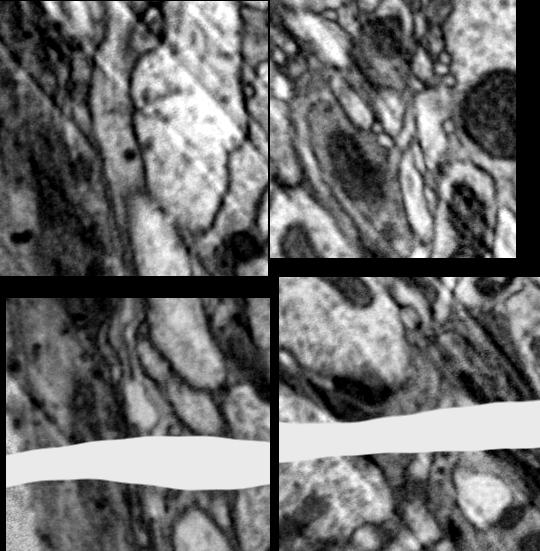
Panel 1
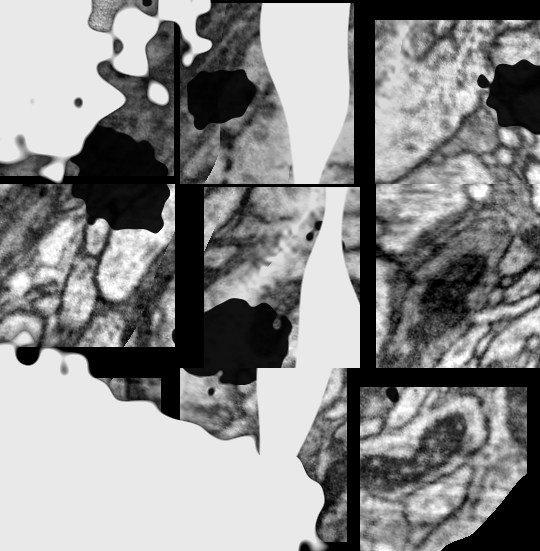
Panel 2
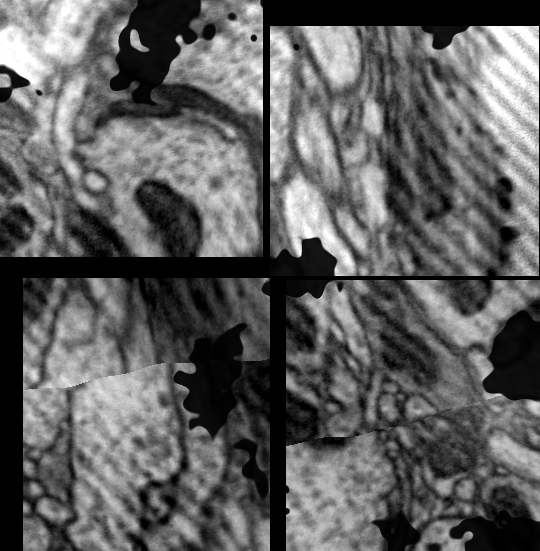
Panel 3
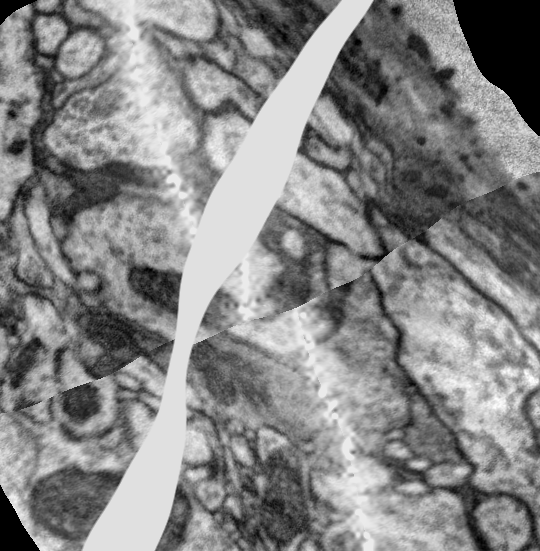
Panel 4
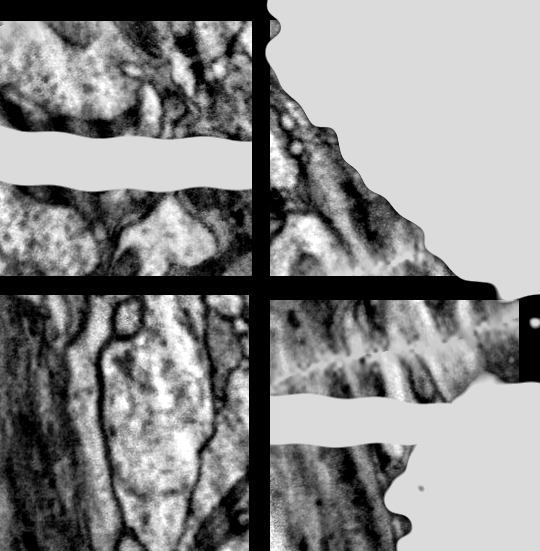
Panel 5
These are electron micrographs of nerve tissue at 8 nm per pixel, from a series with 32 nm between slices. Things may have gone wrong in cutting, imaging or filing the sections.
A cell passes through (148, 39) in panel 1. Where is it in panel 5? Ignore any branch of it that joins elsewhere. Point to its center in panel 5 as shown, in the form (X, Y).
(128, 318)

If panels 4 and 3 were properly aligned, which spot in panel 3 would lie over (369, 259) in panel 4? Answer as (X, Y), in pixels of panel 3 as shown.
(103, 315)

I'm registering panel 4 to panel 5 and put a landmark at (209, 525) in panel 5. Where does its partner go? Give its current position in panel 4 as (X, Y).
(302, 290)

